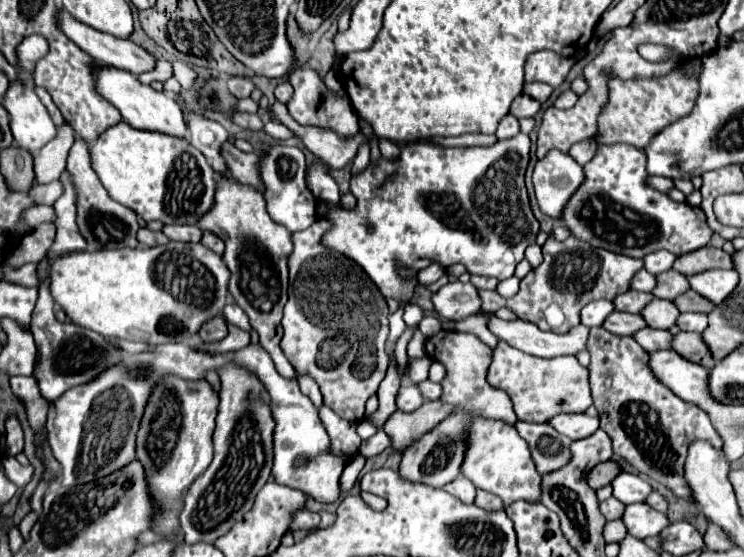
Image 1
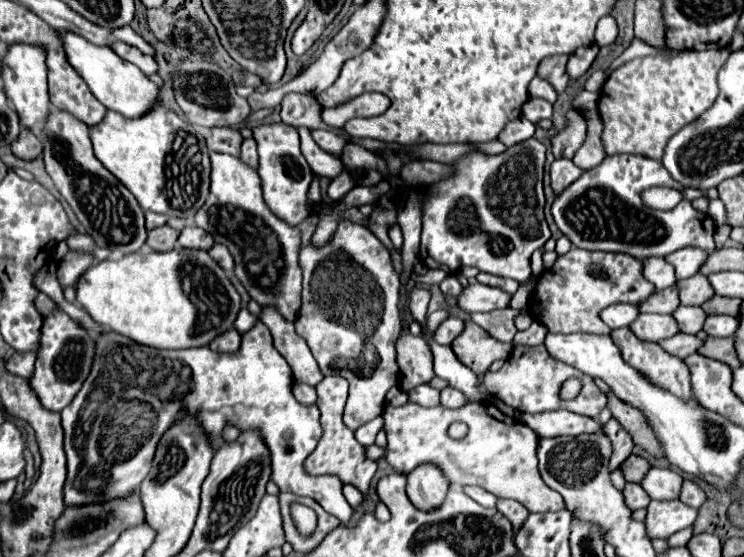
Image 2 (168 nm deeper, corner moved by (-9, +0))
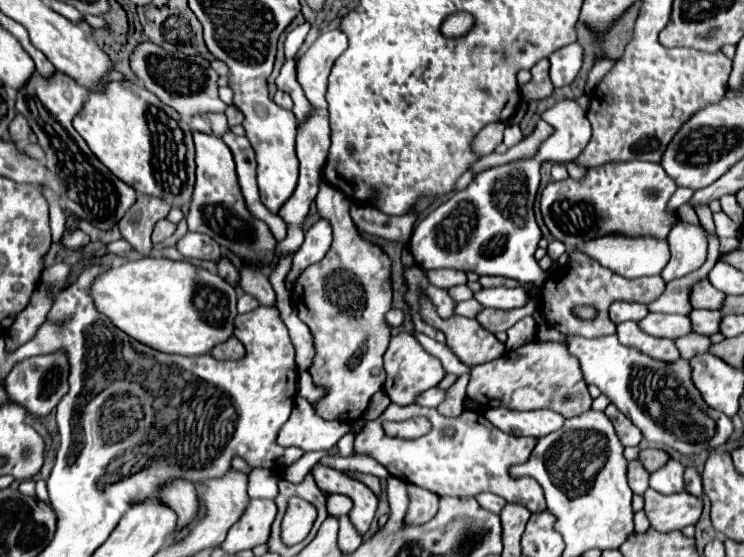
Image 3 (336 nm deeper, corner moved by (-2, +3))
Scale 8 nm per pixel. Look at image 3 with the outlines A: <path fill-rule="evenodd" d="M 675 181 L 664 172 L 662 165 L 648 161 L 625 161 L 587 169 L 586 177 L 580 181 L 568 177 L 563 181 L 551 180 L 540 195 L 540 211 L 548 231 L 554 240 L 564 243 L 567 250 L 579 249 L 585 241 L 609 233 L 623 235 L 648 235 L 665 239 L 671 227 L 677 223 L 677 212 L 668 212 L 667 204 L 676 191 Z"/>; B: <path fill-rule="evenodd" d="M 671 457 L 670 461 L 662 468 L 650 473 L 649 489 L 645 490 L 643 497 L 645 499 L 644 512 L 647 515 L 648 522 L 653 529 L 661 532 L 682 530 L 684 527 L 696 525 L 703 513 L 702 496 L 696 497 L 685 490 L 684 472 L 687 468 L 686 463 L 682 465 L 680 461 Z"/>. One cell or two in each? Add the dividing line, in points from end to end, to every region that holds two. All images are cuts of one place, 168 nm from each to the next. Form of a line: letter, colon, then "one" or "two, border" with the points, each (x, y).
A: one
B: two, border (649, 488), (654, 488), (663, 494), (685, 490)

